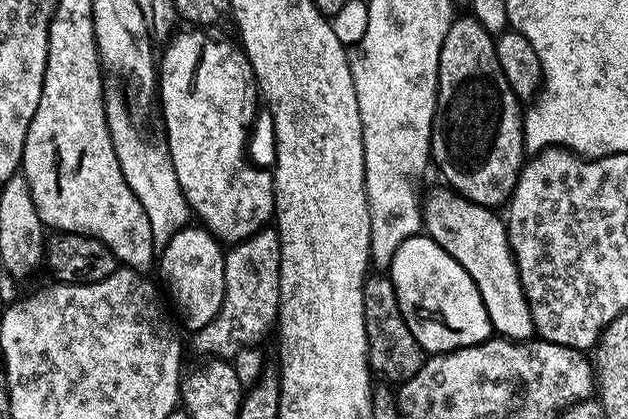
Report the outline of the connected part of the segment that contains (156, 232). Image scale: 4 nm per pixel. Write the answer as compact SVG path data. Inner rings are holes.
M109 95L104 113L108 119L108 129L114 142L114 154L120 163L122 174L138 202L142 202L146 218L150 218L152 243L157 249L163 250L170 242L170 238L178 234L178 230L189 227L190 224L190 209L182 194L182 186L178 186L178 174L174 174L172 160L163 147L155 148L150 141L144 140L143 134L136 129L137 121L130 115L128 104L121 97L119 100L118 97Z

